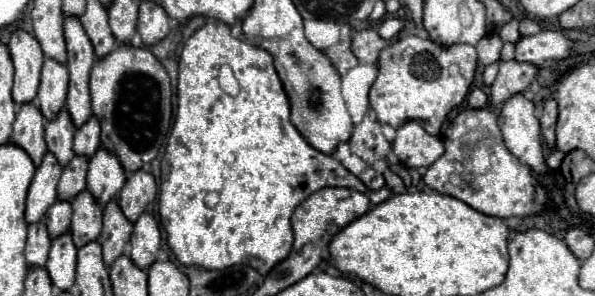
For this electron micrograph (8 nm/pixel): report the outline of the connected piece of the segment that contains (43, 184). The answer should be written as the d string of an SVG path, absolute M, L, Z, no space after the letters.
M47 152L41 166L35 172L35 178L29 186L27 194L27 208L25 208L25 222L41 222L47 208L57 202L57 182L61 176L61 166L57 158Z

